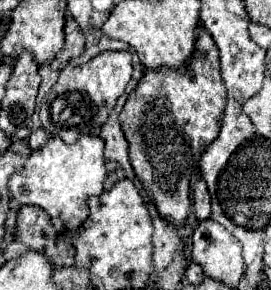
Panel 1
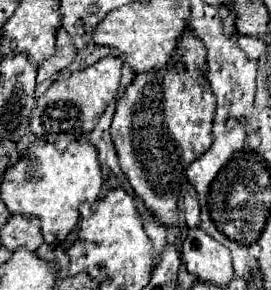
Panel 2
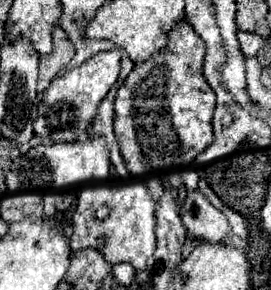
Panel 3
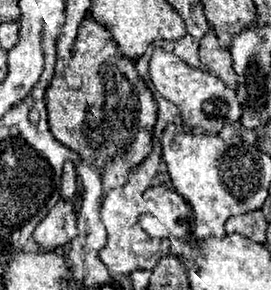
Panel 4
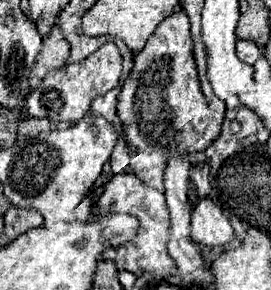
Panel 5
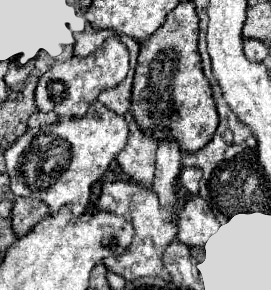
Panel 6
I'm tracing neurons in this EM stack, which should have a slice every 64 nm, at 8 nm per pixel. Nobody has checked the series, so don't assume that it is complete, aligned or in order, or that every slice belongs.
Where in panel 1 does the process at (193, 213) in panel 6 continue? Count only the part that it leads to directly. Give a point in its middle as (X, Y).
(215, 248)

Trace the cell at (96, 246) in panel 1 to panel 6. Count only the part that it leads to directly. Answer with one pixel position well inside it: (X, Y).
(153, 225)

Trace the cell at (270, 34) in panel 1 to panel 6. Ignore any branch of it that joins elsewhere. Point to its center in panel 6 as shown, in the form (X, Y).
(255, 49)

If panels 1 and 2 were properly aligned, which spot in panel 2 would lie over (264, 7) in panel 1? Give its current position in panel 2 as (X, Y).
(256, 17)

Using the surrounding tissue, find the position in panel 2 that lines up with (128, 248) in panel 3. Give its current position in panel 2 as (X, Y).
(126, 276)

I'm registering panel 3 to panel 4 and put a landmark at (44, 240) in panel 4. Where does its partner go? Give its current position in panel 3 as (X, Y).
(212, 226)

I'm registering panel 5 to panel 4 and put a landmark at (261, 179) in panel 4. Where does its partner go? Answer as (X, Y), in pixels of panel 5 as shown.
(9, 175)

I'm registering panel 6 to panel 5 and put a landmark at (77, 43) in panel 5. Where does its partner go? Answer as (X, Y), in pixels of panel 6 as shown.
(84, 38)

